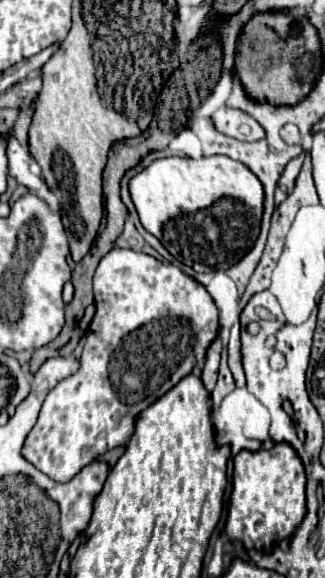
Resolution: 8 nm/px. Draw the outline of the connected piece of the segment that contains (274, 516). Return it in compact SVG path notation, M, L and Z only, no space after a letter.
M286 442L272 444L258 452L242 450L234 458L232 496L228 504L226 534L230 540L238 540L244 548L256 548L270 552L280 540L290 538L306 516L304 496L306 476L300 458Z

